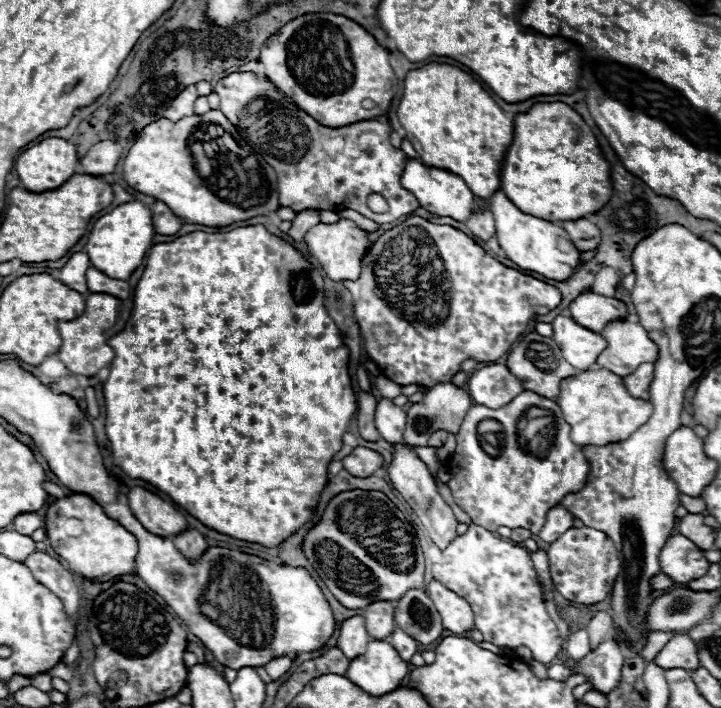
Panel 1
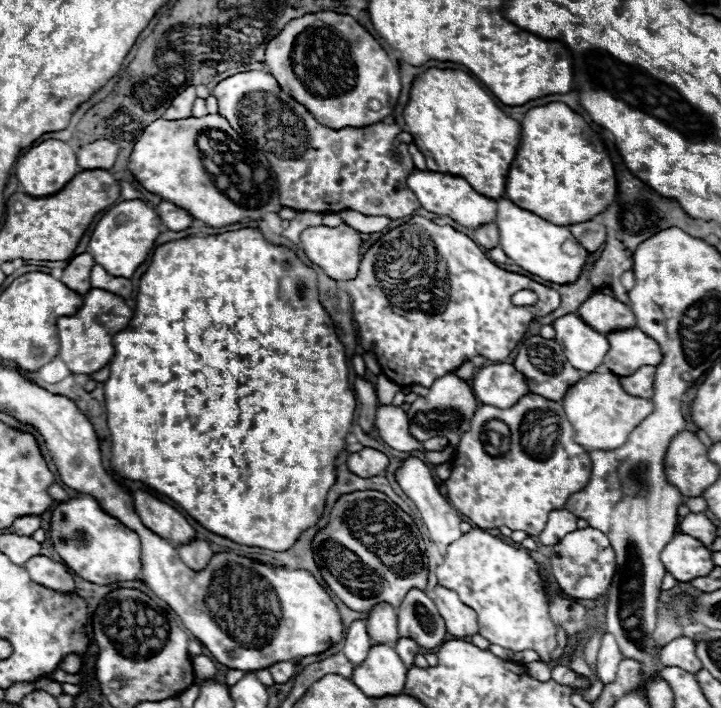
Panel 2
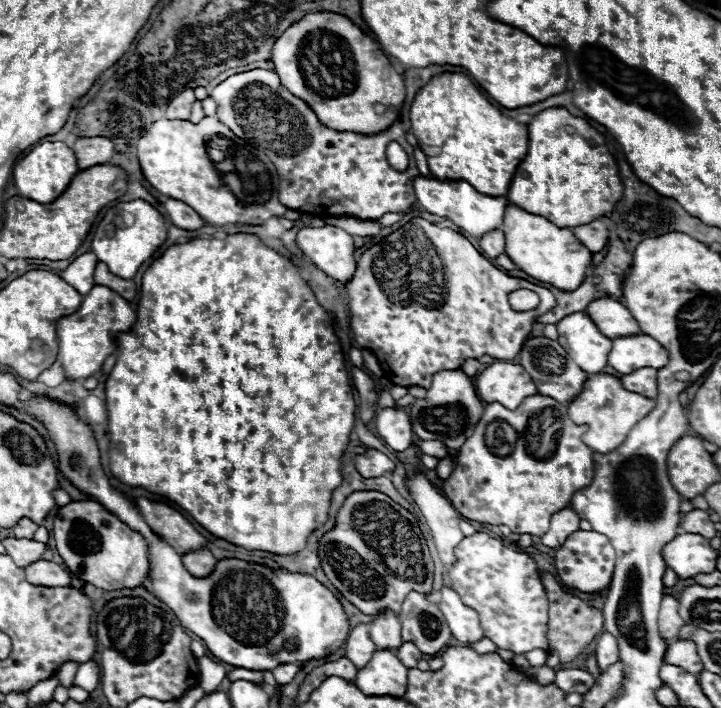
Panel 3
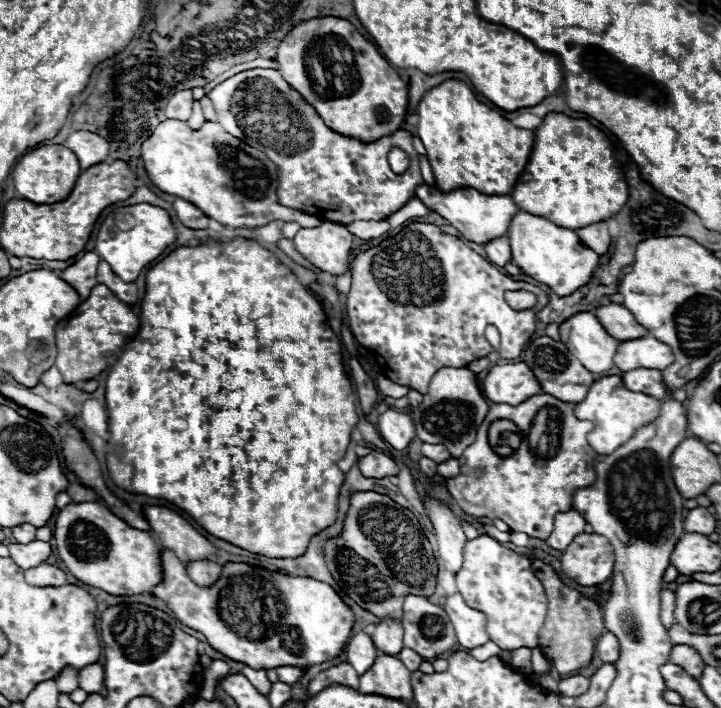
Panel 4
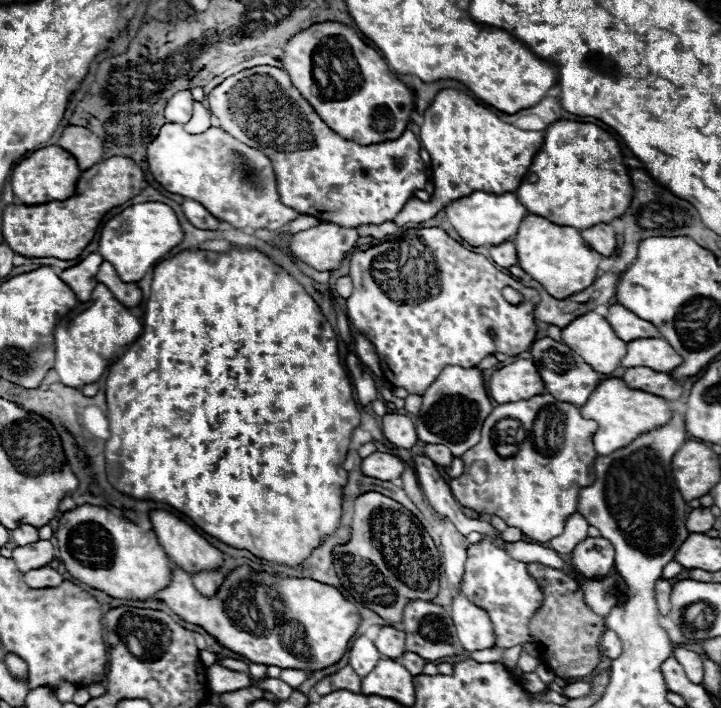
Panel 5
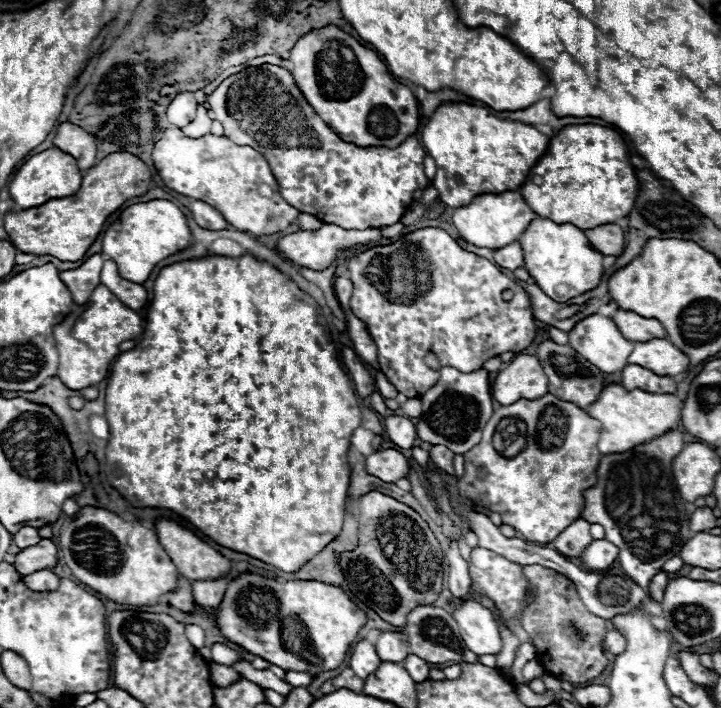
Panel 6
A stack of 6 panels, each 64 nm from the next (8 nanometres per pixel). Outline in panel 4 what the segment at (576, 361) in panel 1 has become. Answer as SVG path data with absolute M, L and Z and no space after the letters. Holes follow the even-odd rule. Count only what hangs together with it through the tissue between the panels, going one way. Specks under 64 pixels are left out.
M578 312L574 316L570 316L568 320L564 320L560 324L560 340L566 344L566 348L580 360L580 364L584 368L588 368L588 372L592 374L604 374L608 372L614 364L612 364L612 358L614 358L614 352L616 352L616 346L618 346L618 340L612 338L604 328L602 324L598 322L598 318L594 316L594 312Z

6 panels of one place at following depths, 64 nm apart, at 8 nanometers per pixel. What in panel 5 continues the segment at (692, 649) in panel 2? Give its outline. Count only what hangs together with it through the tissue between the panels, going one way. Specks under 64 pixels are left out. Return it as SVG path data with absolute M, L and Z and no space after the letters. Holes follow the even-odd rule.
M674 648L674 658L676 662L684 668L686 676L692 680L692 682L702 682L702 662L704 662L704 656L698 654L698 652L692 652L692 650L686 650L686 648Z

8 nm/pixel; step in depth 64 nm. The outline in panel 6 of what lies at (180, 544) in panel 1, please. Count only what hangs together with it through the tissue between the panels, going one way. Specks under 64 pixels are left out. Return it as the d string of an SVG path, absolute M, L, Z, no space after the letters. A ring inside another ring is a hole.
M214 578L214 580L194 580L192 582L192 590L194 590L194 598L202 604L202 606L216 606L220 604L224 590L228 586L226 578Z

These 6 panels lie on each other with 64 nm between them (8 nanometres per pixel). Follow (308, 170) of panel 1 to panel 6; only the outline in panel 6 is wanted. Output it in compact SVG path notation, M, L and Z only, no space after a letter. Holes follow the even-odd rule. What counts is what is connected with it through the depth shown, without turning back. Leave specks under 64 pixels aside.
M272 64L250 66L226 78L206 102L212 118L222 122L230 140L252 146L266 156L282 198L322 222L346 230L396 224L412 204L414 192L428 184L422 166L426 152L416 136L408 136L396 148L360 148L344 142L304 100L286 68Z

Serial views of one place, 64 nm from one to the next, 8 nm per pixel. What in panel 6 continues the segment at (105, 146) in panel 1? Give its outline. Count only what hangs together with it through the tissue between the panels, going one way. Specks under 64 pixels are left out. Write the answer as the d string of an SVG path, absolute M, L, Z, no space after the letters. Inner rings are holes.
M70 122L60 124L52 144L62 152L68 152L70 156L74 156L78 160L80 170L88 170L98 162L94 136L76 124L70 124Z

